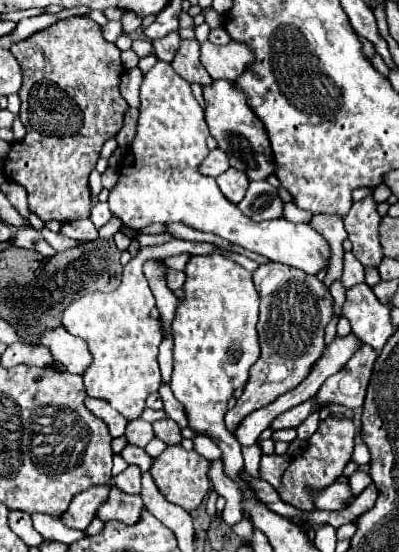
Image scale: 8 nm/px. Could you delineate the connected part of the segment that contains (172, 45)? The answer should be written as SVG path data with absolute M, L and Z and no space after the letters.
M171 31L169 35L165 35L165 37L161 37L161 39L155 39L155 41L153 41L153 49L155 49L157 59L161 59L161 61L165 61L165 63L171 63L171 61L173 61L173 55L177 53L179 43L181 43L179 31Z

